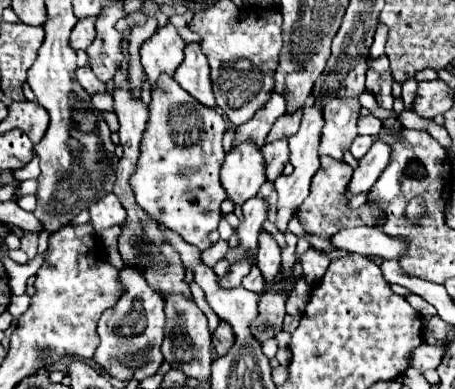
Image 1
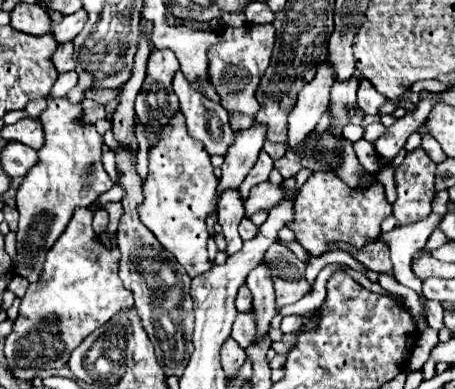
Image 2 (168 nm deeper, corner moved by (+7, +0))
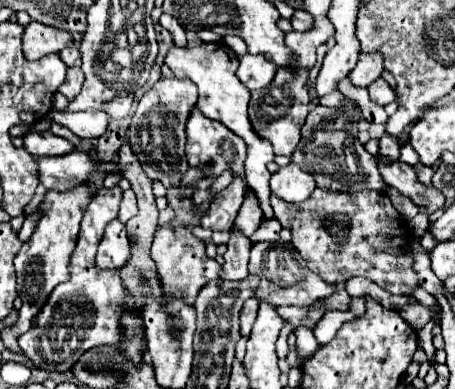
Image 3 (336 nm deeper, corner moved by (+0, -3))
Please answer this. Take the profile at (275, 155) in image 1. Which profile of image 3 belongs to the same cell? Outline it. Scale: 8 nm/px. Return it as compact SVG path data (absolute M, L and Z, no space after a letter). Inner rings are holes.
M249 190L245 194L245 200L243 200L243 206L237 214L237 220L235 220L235 228L241 228L241 232L245 232L245 236L251 236L259 224L261 224L261 218L263 218L263 212L259 208L259 200L255 196L253 190Z

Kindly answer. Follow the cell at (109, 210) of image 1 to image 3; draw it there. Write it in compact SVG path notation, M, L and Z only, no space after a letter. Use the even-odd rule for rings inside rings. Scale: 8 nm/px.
M113 220L107 224L103 240L97 250L97 268L101 270L111 270L111 268L121 268L127 262L129 256L129 238L125 232L125 224L119 220Z

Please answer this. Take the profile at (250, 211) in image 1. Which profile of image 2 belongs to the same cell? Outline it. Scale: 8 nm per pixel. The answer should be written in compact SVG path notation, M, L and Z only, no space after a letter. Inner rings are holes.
M270 181L260 183L260 185L252 187L250 197L248 197L248 201L244 203L246 215L250 217L250 215L256 213L258 209L272 207L272 205L276 205L276 201L280 201L280 185L274 185L274 183L270 183Z

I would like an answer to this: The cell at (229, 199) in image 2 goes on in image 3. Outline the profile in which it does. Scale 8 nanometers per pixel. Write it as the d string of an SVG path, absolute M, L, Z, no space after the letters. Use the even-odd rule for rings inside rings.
M231 230L231 240L227 242L227 252L223 254L225 264L219 272L219 278L223 280L243 280L249 264L249 252L251 252L251 240L243 236L241 230Z

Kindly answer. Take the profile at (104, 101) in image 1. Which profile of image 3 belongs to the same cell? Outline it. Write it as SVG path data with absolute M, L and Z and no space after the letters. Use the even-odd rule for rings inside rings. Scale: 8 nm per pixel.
M51 110L53 122L59 122L67 126L75 136L79 138L99 138L107 130L107 114L101 110L89 110L89 112L67 112L67 110Z

